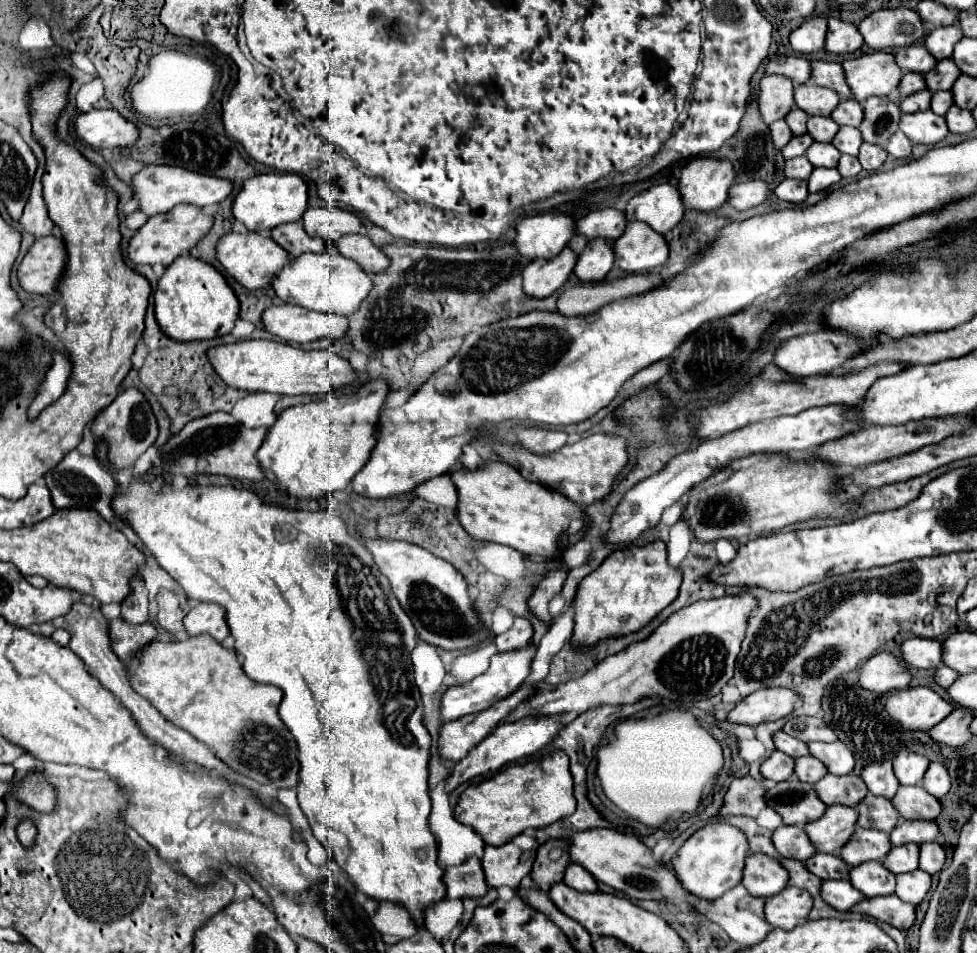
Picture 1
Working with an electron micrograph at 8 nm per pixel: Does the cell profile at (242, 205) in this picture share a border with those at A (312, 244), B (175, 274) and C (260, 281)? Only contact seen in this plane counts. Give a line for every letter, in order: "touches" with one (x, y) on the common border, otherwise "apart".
A: touches (284, 224)
B: apart
C: touches (257, 232)

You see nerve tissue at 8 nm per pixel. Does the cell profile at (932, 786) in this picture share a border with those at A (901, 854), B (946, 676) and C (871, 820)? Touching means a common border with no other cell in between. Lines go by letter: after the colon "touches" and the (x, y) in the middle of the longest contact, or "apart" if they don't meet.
A: apart
B: apart
C: apart

